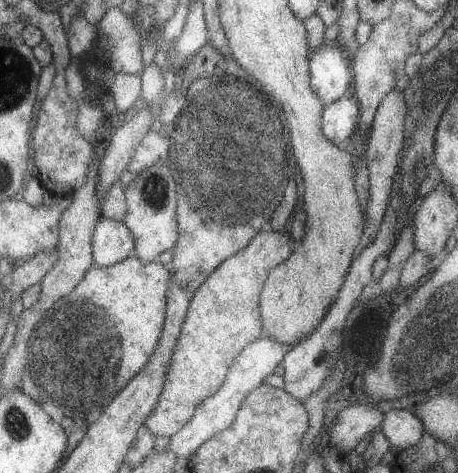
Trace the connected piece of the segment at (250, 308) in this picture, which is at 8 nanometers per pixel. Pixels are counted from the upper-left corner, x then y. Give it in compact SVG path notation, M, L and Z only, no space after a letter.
M259 232L241 252L229 256L205 278L189 302L185 320L173 346L163 392L159 394L151 414L145 418L141 430L147 430L153 438L169 440L187 424L195 408L217 392L235 354L259 334L261 322L257 294L267 272L277 268L277 264L281 264L291 252L293 250L287 248L287 238L283 234Z

